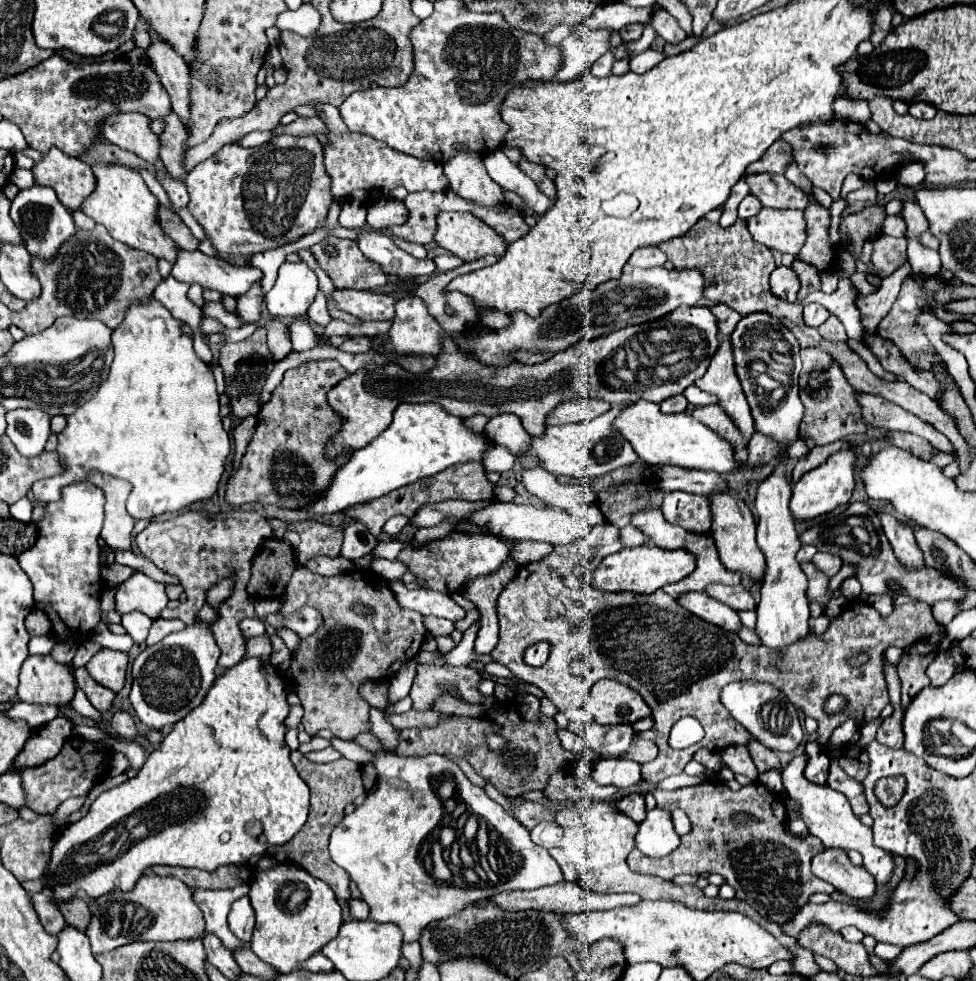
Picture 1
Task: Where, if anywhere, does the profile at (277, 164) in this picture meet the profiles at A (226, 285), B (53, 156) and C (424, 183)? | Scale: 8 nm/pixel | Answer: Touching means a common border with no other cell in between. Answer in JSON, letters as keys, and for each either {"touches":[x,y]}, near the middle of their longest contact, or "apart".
{"A":{"touches":[231,263]},"B":"apart","C":{"touches":[326,173]}}

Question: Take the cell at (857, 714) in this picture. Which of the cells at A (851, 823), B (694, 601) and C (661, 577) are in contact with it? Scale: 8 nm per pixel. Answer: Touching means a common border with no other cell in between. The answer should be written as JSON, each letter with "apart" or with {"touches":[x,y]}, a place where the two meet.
{"A":{"touches":[846,798]},"B":{"touches":[703,619]},"C":{"touches":[618,591]}}

